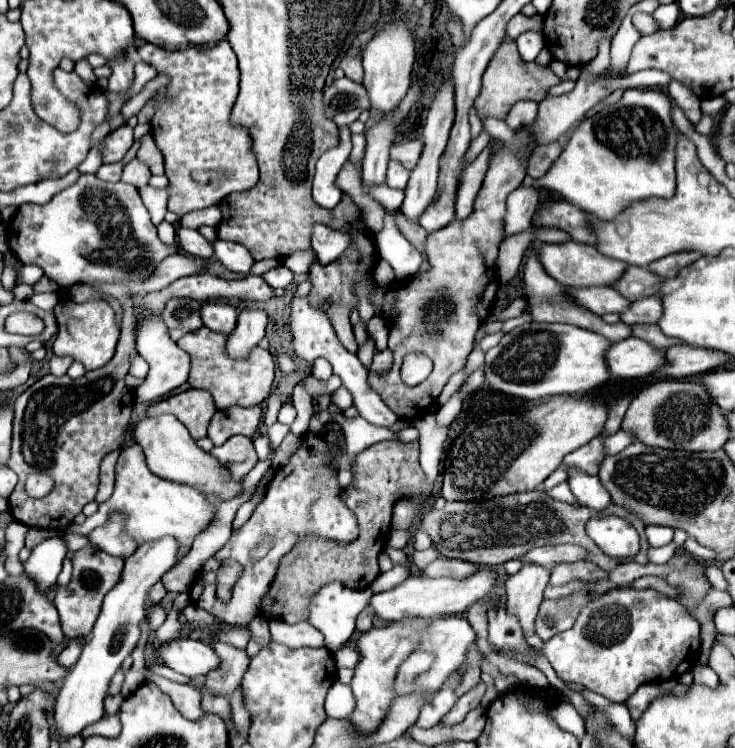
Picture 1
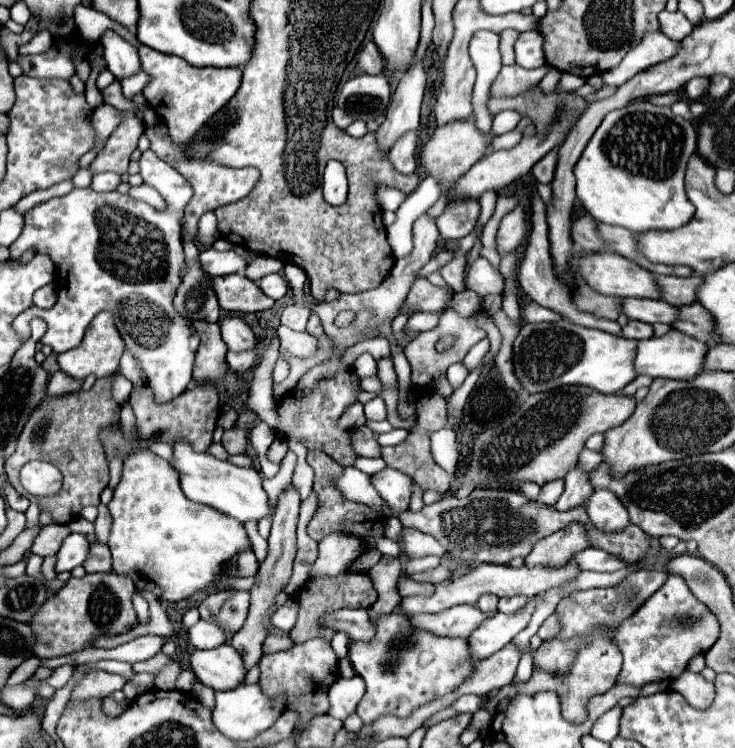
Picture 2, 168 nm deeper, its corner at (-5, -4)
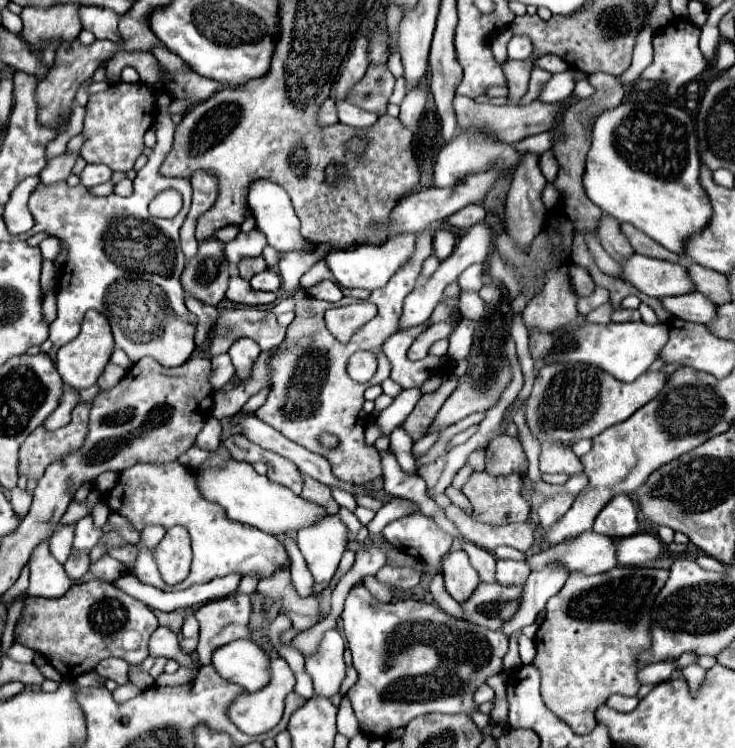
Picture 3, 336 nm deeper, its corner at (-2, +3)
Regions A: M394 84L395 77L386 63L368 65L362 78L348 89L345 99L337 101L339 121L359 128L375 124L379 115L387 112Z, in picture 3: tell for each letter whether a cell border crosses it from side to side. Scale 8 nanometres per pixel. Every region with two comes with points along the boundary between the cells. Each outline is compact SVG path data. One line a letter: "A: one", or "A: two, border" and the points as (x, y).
A: two, border (344, 99), (361, 107), (378, 115)

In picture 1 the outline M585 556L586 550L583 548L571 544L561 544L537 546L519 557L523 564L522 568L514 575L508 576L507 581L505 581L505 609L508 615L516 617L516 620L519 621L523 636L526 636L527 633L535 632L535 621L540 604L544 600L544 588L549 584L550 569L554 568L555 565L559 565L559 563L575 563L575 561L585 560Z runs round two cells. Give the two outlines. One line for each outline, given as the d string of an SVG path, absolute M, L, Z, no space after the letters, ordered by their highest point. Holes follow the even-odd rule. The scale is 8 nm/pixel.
M571 544L537 546L523 553L519 560L523 563L539 564L547 569L559 563L575 563L585 560L586 550Z
M523 563L520 571L505 581L508 615L519 621L523 636L534 633L537 613L544 600L543 591L549 584L550 569L539 564Z

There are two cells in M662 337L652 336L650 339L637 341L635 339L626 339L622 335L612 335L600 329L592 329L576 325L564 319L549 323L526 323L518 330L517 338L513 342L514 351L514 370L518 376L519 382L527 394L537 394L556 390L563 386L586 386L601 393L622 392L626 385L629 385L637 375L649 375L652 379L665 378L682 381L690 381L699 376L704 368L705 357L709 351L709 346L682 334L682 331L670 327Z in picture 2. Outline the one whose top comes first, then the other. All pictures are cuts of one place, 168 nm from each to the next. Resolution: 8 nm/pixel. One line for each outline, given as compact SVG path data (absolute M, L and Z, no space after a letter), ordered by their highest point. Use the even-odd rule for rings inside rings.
M564 319L549 323L526 323L513 342L514 370L527 394L563 386L586 386L601 393L622 392L637 377L634 356L638 341L600 329L576 325Z
M670 327L662 337L652 336L650 339L638 341L638 349L634 356L634 367L639 375L649 375L652 379L665 378L682 381L690 381L699 376L704 368L705 357L709 351L709 346L690 337L682 334L682 331Z

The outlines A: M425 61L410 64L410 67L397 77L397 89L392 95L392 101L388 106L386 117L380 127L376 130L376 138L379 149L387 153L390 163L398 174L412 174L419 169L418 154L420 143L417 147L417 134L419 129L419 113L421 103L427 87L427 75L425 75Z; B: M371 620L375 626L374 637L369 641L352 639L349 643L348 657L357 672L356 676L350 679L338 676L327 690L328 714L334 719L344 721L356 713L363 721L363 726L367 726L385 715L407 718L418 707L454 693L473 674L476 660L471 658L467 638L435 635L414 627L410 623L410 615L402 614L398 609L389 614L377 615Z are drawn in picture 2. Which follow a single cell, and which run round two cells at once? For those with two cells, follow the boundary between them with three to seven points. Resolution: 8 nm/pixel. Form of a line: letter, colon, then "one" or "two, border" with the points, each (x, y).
A: two, border (418, 130), (412, 129), (404, 133), (386, 152)
B: two, border (356, 676), (359, 675), (365, 685), (365, 690), (355, 707), (356, 712)

